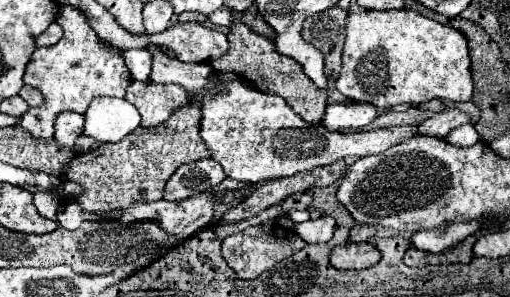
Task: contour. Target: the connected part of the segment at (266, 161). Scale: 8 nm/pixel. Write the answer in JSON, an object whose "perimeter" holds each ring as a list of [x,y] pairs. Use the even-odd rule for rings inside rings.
{"perimeter":[[[149,44],[147,50],[153,56],[153,66],[151,66],[151,74],[149,80],[153,84],[177,84],[181,86],[187,94],[191,94],[193,98],[201,100],[201,138],[209,150],[209,156],[213,160],[217,160],[225,174],[233,180],[243,180],[243,182],[267,182],[267,180],[275,180],[275,178],[285,178],[285,176],[293,176],[305,170],[313,170],[319,166],[327,166],[333,164],[341,158],[347,156],[369,156],[369,154],[379,154],[383,150],[387,150],[393,144],[399,144],[411,136],[417,134],[417,126],[395,126],[395,128],[381,128],[381,130],[373,130],[373,132],[331,132],[327,130],[327,126],[323,124],[307,124],[305,120],[301,120],[283,98],[279,96],[267,96],[259,90],[253,90],[249,86],[245,86],[241,80],[227,80],[227,88],[225,90],[215,90],[213,94],[207,90],[207,84],[211,82],[215,68],[209,64],[187,64],[181,62],[173,56],[167,56],[165,52],[161,52],[155,44]]]}

